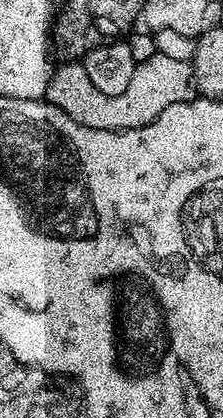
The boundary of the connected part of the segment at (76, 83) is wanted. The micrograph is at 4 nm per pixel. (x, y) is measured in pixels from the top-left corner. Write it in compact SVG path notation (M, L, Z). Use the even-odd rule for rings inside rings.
M160 52L154 53L152 59L139 61L128 87L120 95L104 95L104 91L92 87L92 79L88 79L81 63L62 64L66 65L59 69L57 66L56 71L51 72L45 100L84 127L108 131L144 127L152 123L152 119L156 119L160 111L168 111L172 103L184 103L195 100L196 97L193 64L170 59Z

